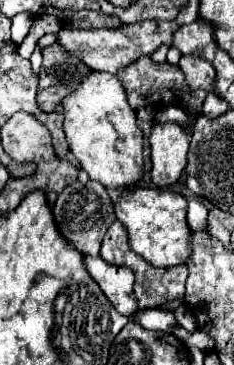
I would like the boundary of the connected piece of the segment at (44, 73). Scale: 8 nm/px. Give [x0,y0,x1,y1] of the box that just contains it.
[38,42,92,112]

